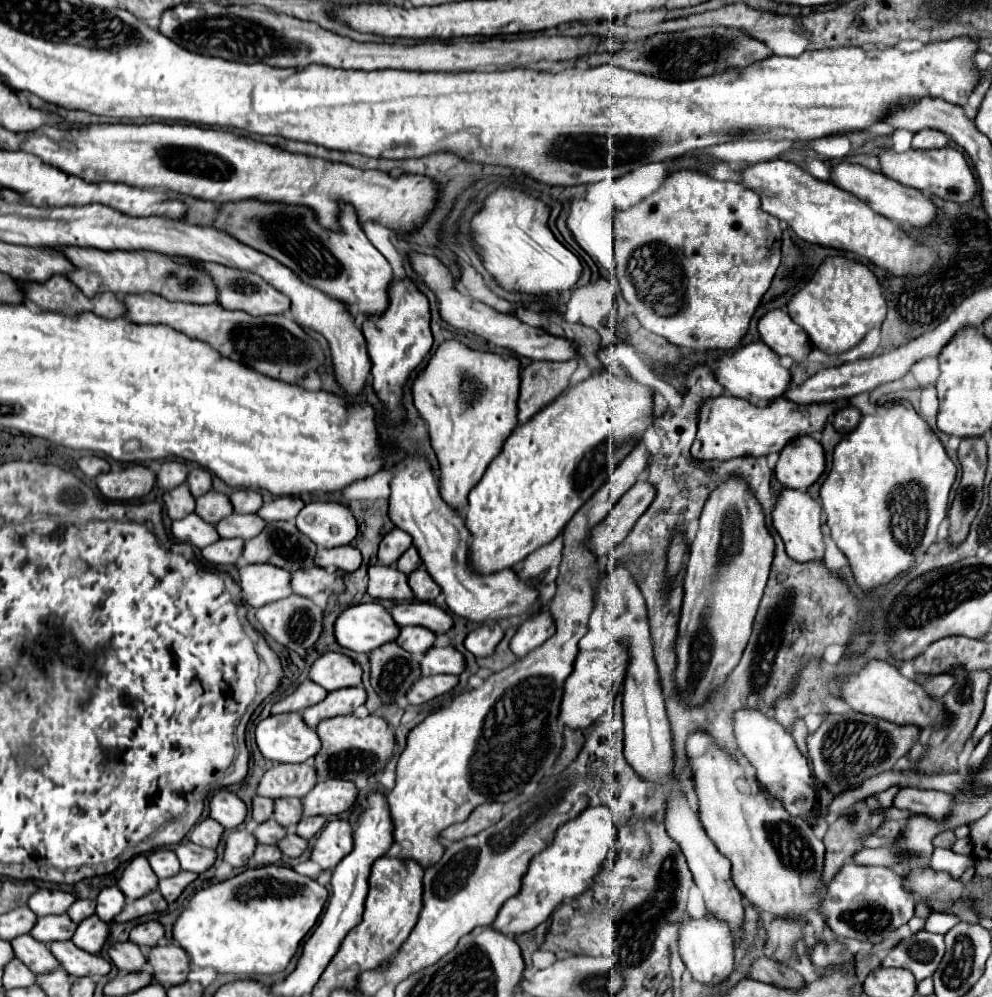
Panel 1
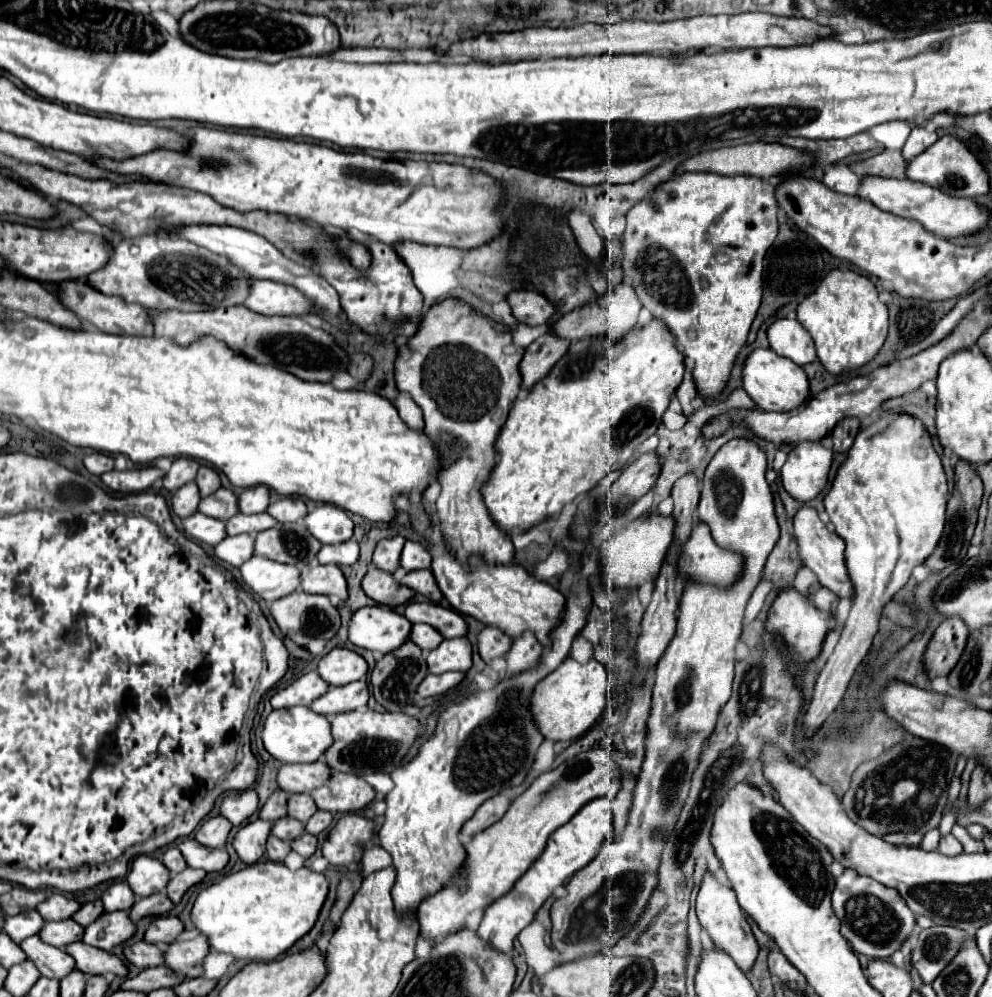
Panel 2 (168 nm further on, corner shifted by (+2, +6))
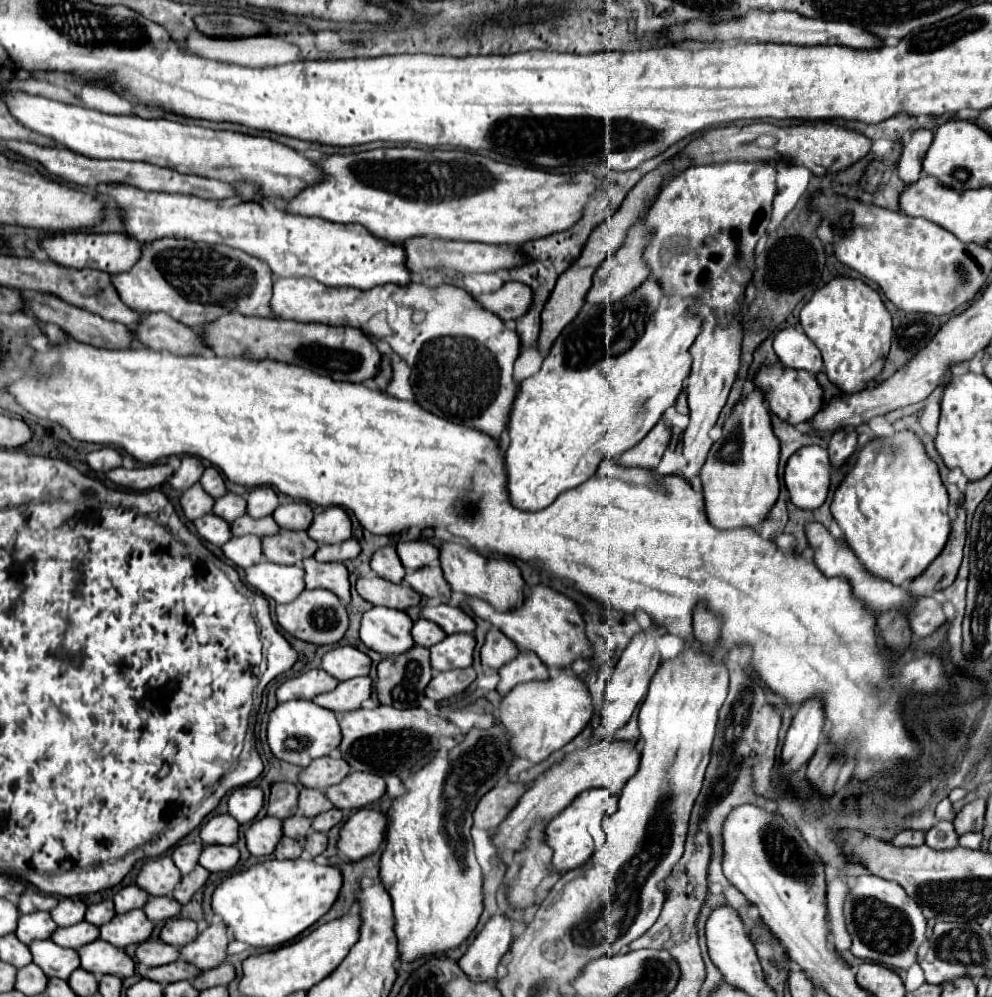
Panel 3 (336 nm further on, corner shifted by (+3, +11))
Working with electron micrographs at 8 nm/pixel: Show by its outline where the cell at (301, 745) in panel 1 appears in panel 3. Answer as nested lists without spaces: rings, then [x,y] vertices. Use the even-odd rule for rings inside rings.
[[[286,701],[280,703],[270,715],[268,715],[268,729],[266,729],[268,745],[272,753],[288,763],[294,763],[298,767],[310,765],[310,761],[328,755],[334,747],[338,747],[340,741],[340,727],[338,719],[330,709],[318,707],[312,701]]]

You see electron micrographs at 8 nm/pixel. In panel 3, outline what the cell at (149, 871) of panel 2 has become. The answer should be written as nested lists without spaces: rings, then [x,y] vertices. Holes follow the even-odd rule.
[[[160,855],[148,859],[136,877],[136,885],[144,889],[148,895],[170,895],[174,885],[180,881],[180,871],[174,865],[172,857]]]

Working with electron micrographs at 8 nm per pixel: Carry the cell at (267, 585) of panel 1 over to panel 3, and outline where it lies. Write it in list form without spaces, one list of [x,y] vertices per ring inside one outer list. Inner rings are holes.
[[[262,559],[246,569],[246,581],[276,603],[290,603],[304,589],[304,569],[296,565],[274,565]]]

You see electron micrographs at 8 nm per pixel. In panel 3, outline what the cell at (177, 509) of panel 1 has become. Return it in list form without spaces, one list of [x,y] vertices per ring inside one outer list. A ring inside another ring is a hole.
[[[196,483],[196,485],[192,485],[190,489],[186,489],[182,493],[180,505],[182,505],[184,515],[192,521],[192,519],[198,519],[198,517],[210,513],[212,505],[214,505],[214,499],[204,493],[204,489],[202,489],[200,483]]]

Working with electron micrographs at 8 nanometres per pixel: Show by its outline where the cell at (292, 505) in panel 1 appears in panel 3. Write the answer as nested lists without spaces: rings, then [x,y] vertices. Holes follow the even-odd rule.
[[[288,501],[288,503],[280,503],[272,513],[272,517],[284,529],[308,529],[314,511],[306,501]]]

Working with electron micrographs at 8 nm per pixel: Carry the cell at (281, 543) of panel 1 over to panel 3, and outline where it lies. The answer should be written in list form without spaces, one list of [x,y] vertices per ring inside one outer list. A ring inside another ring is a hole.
[[[280,529],[276,535],[262,537],[262,553],[268,561],[280,565],[300,565],[306,557],[312,557],[318,543],[308,537],[306,531]]]

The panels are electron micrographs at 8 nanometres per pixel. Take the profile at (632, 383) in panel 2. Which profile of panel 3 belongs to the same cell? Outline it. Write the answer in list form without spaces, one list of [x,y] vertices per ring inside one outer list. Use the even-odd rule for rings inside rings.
[[[648,279],[646,285],[642,285],[642,289],[638,289],[638,293],[626,297],[626,301],[618,301],[618,305],[584,305],[584,309],[578,313],[578,317],[560,333],[560,337],[554,341],[554,347],[544,357],[540,371],[520,383],[518,397],[514,401],[514,407],[512,407],[512,415],[510,415],[510,423],[508,423],[510,445],[506,449],[504,465],[506,465],[506,477],[508,477],[508,483],[506,483],[508,499],[514,507],[518,507],[522,511],[546,509],[562,491],[574,489],[576,485],[582,485],[584,481],[588,481],[598,471],[600,463],[606,457],[622,455],[624,451],[638,445],[646,437],[646,433],[658,423],[662,413],[674,405],[676,397],[682,391],[682,383],[690,373],[692,357],[690,357],[688,349],[694,343],[696,335],[700,333],[700,325],[702,325],[700,317],[694,317],[686,311],[686,305],[688,305],[688,301],[682,297],[662,297],[658,283]]]

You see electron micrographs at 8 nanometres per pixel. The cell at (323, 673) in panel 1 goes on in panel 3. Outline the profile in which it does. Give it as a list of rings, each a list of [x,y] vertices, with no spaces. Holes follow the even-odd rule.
[[[350,645],[334,647],[322,657],[322,669],[332,677],[336,677],[338,681],[368,675],[370,665],[372,665],[370,657]]]

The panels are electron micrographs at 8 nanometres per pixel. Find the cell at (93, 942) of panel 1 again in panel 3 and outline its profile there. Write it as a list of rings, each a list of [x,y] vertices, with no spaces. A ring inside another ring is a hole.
[[[132,909],[124,915],[116,915],[112,921],[98,927],[100,939],[114,947],[128,947],[146,941],[154,929],[154,923],[146,919],[142,909]]]

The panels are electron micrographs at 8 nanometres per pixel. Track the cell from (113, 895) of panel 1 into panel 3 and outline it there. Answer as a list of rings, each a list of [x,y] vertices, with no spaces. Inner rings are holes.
[[[136,885],[122,887],[112,897],[116,913],[126,913],[128,909],[138,909],[138,907],[142,907],[146,903],[146,899],[148,899],[148,893],[142,893],[142,889],[138,889]]]

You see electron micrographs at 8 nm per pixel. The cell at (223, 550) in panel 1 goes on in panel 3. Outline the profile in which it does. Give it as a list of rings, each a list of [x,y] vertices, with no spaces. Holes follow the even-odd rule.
[[[256,535],[232,537],[226,545],[222,545],[222,553],[238,567],[246,569],[258,561],[262,561],[262,547]]]

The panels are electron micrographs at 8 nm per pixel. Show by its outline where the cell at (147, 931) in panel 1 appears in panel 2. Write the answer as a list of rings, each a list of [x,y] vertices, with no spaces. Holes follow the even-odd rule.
[[[161,916],[151,922],[151,926],[145,932],[145,942],[157,944],[157,946],[169,946],[173,940],[181,936],[185,930],[185,924],[177,916]]]

